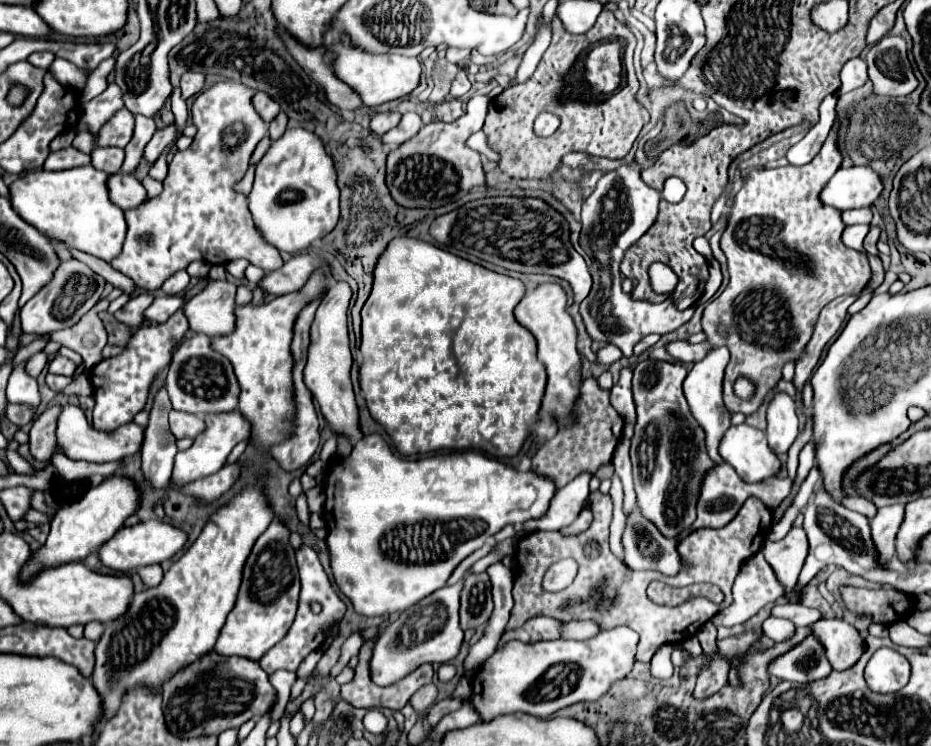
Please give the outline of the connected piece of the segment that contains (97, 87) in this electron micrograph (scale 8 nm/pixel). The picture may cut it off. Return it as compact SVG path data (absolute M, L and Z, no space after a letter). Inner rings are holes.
M109 57L103 63L99 63L99 67L91 73L91 77L89 77L89 81L87 81L87 85L85 85L82 91L82 102L89 102L94 97L97 97L101 91L107 89L107 75L111 73L113 65L115 65L113 57Z

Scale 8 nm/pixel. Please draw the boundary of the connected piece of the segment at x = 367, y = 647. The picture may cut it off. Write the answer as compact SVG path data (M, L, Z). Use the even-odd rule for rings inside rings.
M373 639L367 641L359 653L359 665L355 669L355 679L341 687L341 695L345 701L357 707L389 707L389 709L403 709L411 695L421 689L423 685L431 683L433 667L421 665L415 673L407 675L403 681L391 687L379 687L369 679L369 657L373 649Z

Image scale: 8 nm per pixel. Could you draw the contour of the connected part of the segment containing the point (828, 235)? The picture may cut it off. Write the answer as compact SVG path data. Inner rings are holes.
M839 123L833 125L833 129L831 129L831 133L829 133L825 145L821 147L819 155L817 155L811 163L807 163L807 165L803 165L803 167L785 165L785 167L775 167L775 169L753 169L753 171L749 173L749 177L745 179L743 187L739 189L739 193L737 193L735 199L733 199L733 209L731 209L731 213L729 213L729 217L727 217L727 227L725 227L723 237L721 237L721 249L723 249L723 253L725 253L725 257L727 257L727 261L729 261L729 277L731 277L731 279L729 279L729 285L725 287L725 291L723 291L717 299L713 299L704 309L701 325L707 339L699 344L674 341L665 345L667 352L683 363L696 363L702 360L713 347L721 347L721 345L727 345L727 347L729 347L731 359L729 359L729 365L727 365L727 369L725 369L725 379L723 379L723 401L725 401L725 405L727 405L727 409L729 409L731 413L745 413L745 415L751 415L753 411L757 411L757 407L763 403L765 395L769 395L769 393L777 387L777 381L781 379L781 367L783 367L783 363L785 363L785 361L795 361L795 359L801 355L801 351L805 349L807 341L811 339L811 329L813 329L813 325L815 325L815 321L817 321L817 317L819 317L819 311L821 311L829 301L833 301L833 299L839 297L839 295L857 295L857 293L867 285L867 281L871 279L871 267L869 267L867 255L865 255L863 251L855 251L855 249L845 247L843 241L841 241L841 233L843 233L843 229L845 229L845 225L839 221L839 213L841 213L841 211L835 211L835 209L831 209L831 207L827 207L827 205L819 205L819 189L823 189L823 185L829 181L829 177L833 177L833 173L835 173L835 171L839 169L839 165L841 165L841 153L839 153L839 149L837 149L837 131L839 131ZM717 323L723 323L723 325L729 329L729 337L727 337L727 339L723 339L723 337L717 335L717 331L715 331L715 325L717 325ZM739 377L747 377L747 379L755 385L755 395L753 395L753 397L741 399L741 397L735 395L733 385L735 385L735 381L737 381Z

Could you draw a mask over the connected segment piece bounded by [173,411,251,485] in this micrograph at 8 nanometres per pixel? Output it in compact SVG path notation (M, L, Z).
M229 411L229 413L209 413L203 417L205 421L205 429L195 437L193 445L187 451L179 451L175 457L175 469L173 469L173 483L187 483L187 481L195 481L199 477L207 477L215 471L219 471L231 449L243 441L249 439L251 435L251 423L239 413L239 411Z

